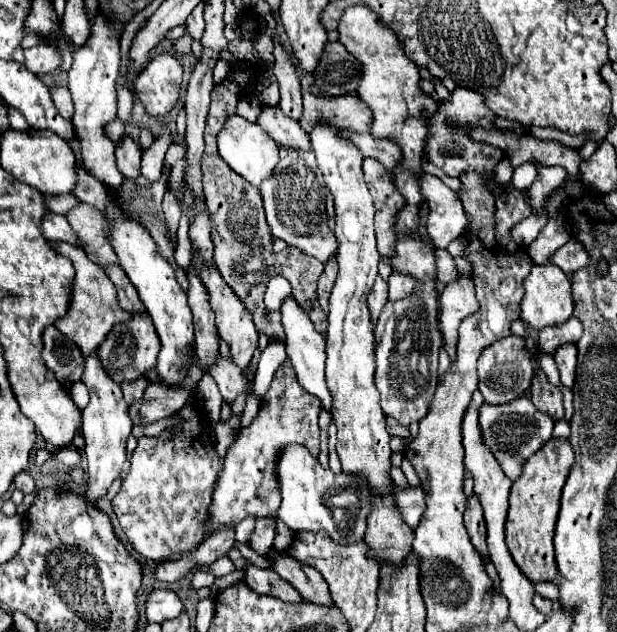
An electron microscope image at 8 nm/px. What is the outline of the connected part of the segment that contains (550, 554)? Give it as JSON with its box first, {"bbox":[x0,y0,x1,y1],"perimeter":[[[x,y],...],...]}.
{"bbox":[505,438,573,584],"perimeter":[[[551,438],[539,452],[535,452],[525,464],[523,474],[513,482],[509,494],[509,512],[505,522],[505,542],[509,554],[521,572],[525,572],[531,584],[555,582],[559,570],[555,568],[553,534],[559,514],[561,488],[573,468],[573,448],[567,440]]]}

